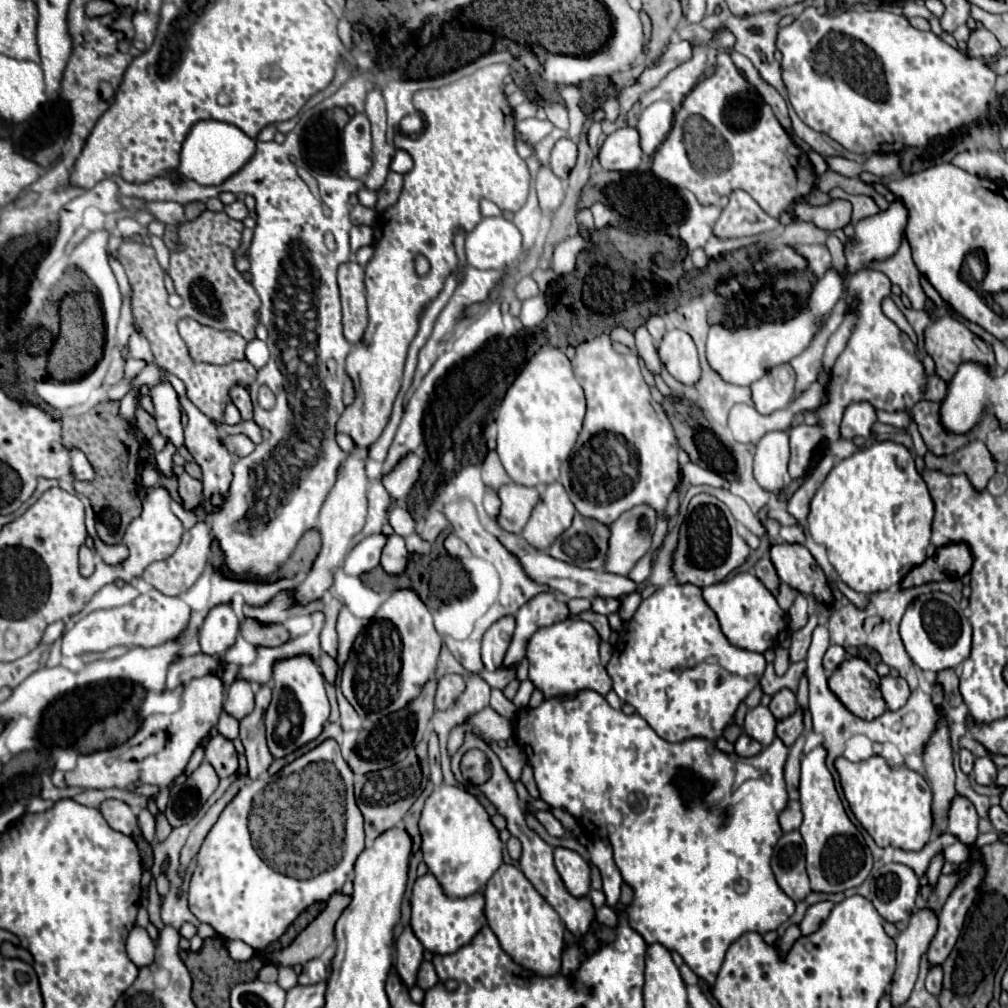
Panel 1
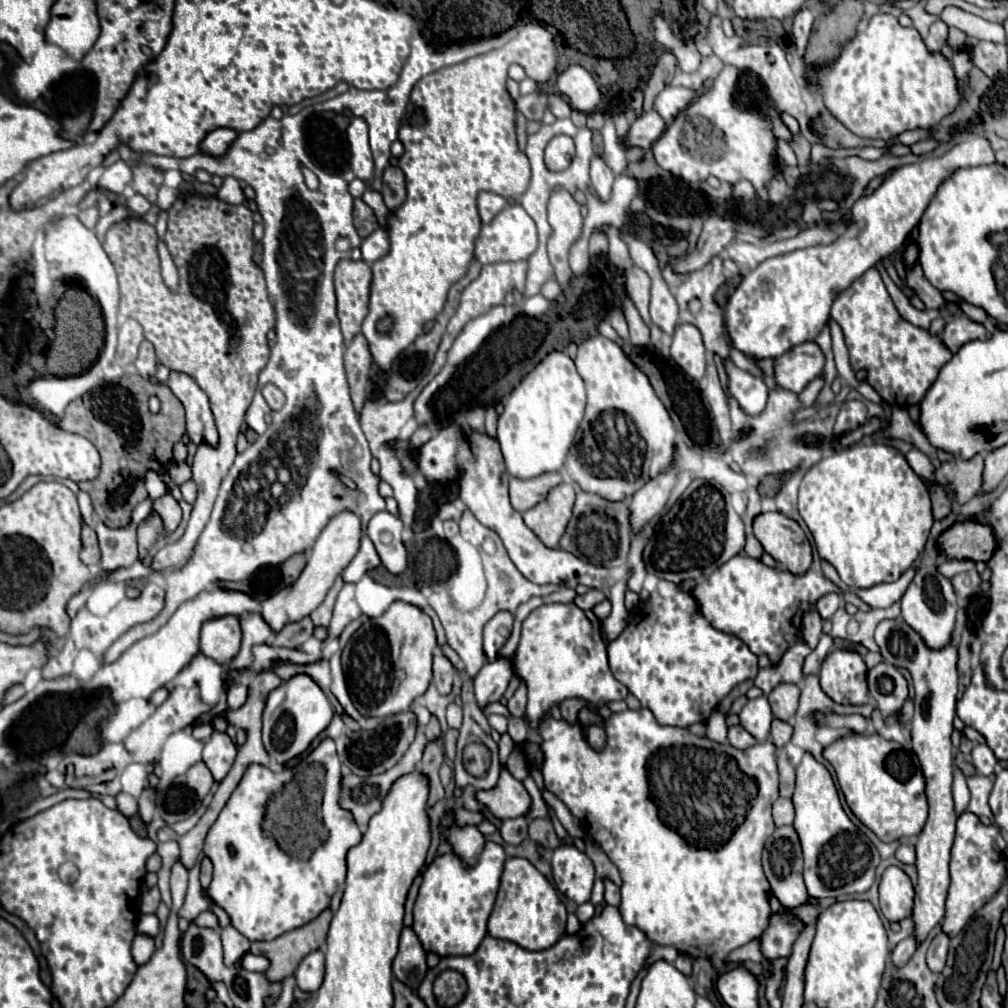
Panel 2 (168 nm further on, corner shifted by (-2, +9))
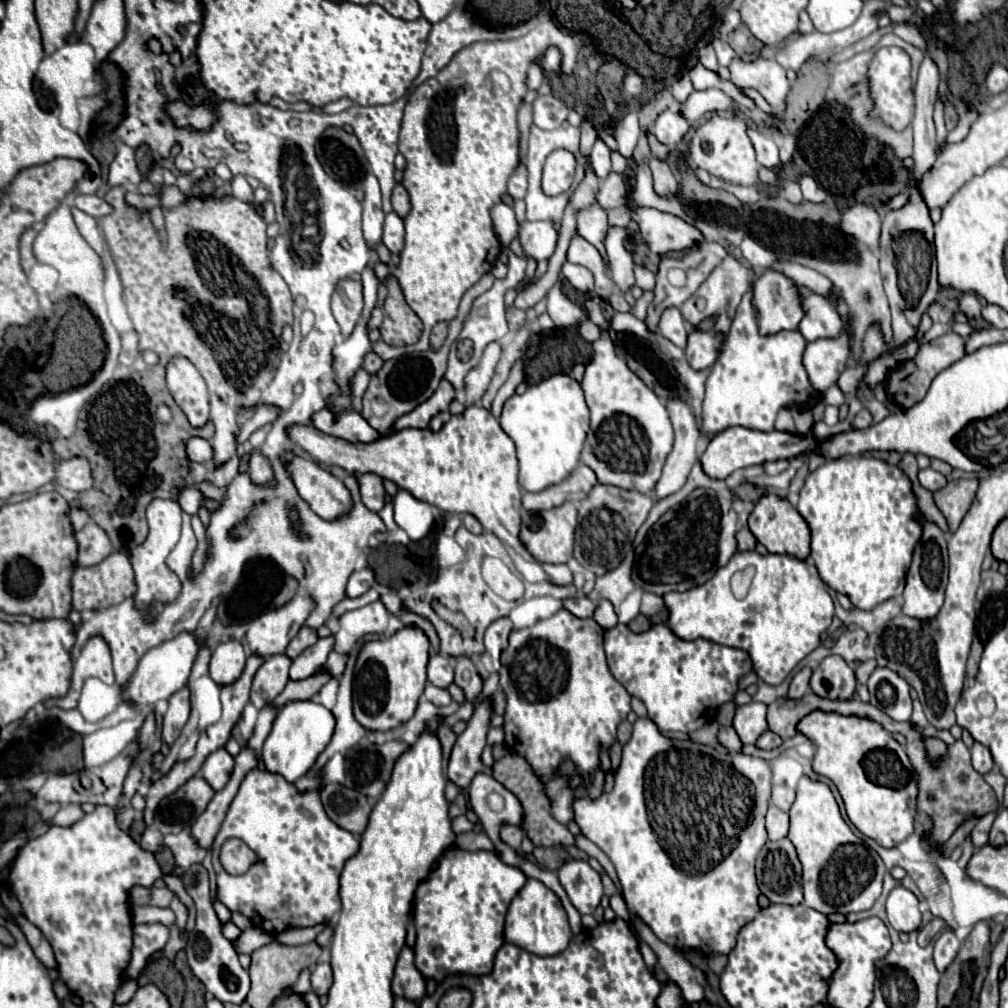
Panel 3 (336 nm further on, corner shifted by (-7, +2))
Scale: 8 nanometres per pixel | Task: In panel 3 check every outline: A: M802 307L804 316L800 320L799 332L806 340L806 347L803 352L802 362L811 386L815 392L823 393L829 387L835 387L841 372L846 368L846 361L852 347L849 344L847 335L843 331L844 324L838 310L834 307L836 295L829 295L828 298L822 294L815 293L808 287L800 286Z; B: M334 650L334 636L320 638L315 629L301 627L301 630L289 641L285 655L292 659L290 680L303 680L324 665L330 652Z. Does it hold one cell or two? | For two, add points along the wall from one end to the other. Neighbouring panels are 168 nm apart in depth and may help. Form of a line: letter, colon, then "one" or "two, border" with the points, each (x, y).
A: two, border (843, 331), (836, 337), (819, 338), (806, 342)
B: two, border (320, 638), (306, 648), (292, 660)

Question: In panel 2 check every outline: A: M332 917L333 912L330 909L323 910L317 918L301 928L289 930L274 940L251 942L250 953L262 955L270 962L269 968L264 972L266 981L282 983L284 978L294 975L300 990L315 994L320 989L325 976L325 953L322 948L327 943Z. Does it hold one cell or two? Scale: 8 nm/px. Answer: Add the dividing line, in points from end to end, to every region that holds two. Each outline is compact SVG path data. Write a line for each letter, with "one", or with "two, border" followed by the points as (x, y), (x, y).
A: two, border (321, 949), (318, 948), (310, 951), (299, 962), (294, 974)

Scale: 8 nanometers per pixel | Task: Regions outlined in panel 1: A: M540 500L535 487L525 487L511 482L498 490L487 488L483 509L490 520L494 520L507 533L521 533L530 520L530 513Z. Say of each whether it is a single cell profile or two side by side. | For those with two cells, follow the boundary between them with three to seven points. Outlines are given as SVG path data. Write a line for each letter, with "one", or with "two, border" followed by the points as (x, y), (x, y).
A: two, border (497, 490), (496, 493), (500, 503), (495, 520)

